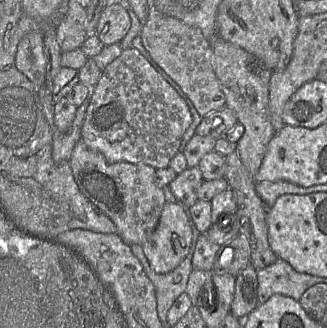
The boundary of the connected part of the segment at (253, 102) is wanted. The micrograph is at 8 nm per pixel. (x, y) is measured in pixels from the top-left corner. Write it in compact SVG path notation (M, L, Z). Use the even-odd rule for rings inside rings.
M217 33L208 40L211 42L213 67L225 95L226 106L234 111L238 123L244 126L244 134L236 144L236 152L250 175L255 177L275 134L269 111L269 85L273 71L255 55L223 40Z

